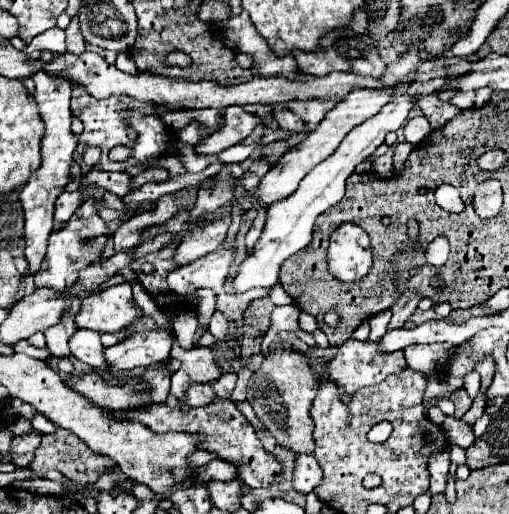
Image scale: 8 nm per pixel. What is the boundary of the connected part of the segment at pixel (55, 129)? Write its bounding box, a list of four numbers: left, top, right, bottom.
[20,70,78,274]

